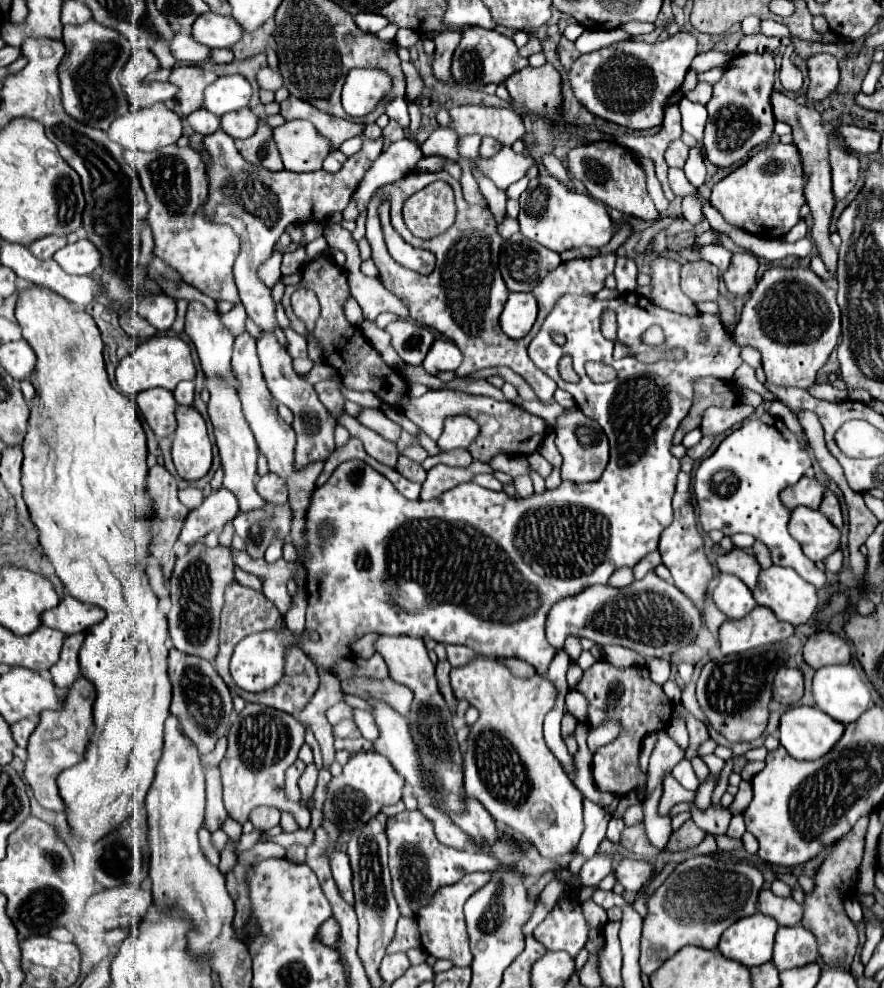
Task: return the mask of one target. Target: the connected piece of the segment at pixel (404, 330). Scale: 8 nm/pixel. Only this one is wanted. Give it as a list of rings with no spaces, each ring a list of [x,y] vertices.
[[[405,318],[387,324],[385,330],[391,334],[391,346],[395,348],[395,352],[411,366],[419,366],[425,360],[435,340],[429,328],[419,326],[417,322]]]

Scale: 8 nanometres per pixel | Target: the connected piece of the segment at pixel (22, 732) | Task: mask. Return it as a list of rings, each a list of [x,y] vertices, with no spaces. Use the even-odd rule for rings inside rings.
[[[19,720],[19,722],[11,724],[13,738],[15,738],[17,746],[21,746],[21,748],[27,746],[27,740],[29,740],[29,736],[31,736],[33,730],[35,730],[35,724],[31,720]]]

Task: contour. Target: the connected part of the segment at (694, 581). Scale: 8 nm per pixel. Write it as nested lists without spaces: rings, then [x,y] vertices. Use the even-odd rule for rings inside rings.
[[[679,472],[677,476],[677,490],[673,496],[673,510],[675,510],[675,518],[673,522],[663,530],[661,540],[659,540],[659,552],[663,558],[663,564],[669,568],[671,576],[673,576],[673,584],[685,594],[689,596],[693,602],[699,602],[705,598],[705,590],[707,584],[713,578],[713,568],[709,564],[709,560],[705,558],[703,552],[703,538],[697,532],[697,520],[695,520],[695,510],[691,506],[689,500],[689,474]]]

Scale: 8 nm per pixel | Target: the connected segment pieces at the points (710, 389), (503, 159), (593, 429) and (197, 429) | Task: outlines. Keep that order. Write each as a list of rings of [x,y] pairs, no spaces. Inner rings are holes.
[[[701,378],[695,384],[695,398],[693,398],[693,406],[691,412],[687,414],[687,418],[679,424],[673,444],[681,444],[683,436],[693,430],[699,428],[701,424],[701,414],[709,408],[709,406],[723,406],[723,408],[731,408],[733,404],[737,404],[737,394],[733,390],[733,386],[725,380],[715,380],[715,378]]]
[[[503,146],[495,156],[491,158],[481,158],[479,160],[479,170],[493,180],[493,184],[501,190],[507,190],[511,182],[517,182],[525,176],[527,168],[533,166],[535,160],[527,158],[523,154],[515,154],[509,146]]]
[[[577,406],[569,408],[563,416],[557,420],[557,448],[563,456],[563,466],[561,466],[561,478],[571,480],[575,484],[585,484],[585,482],[595,482],[601,478],[607,462],[609,462],[609,442],[603,432],[603,428],[587,418]]]
[[[177,406],[177,430],[173,434],[173,462],[183,480],[199,480],[211,468],[211,442],[207,424],[195,406]]]

